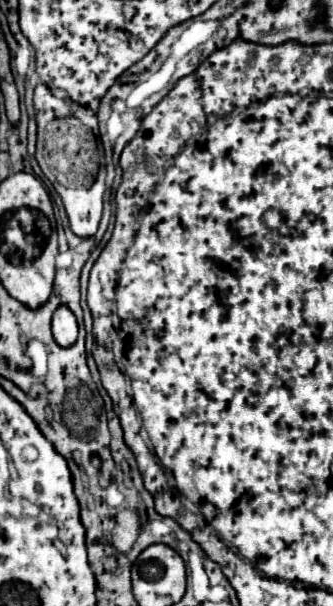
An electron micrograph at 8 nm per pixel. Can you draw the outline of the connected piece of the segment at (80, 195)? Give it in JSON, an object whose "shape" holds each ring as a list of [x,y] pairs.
{"shape":[[[100,166],[91,183],[83,187],[59,187],[53,185],[61,195],[71,231],[79,237],[91,237],[99,227],[103,213],[103,194],[106,190],[106,170]]]}

